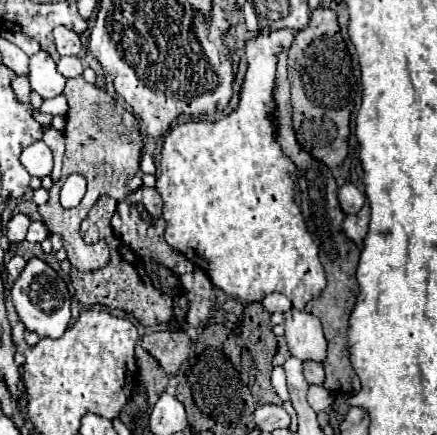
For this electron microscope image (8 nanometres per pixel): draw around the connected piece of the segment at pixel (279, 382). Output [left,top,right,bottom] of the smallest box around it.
[272,366,288,400]

